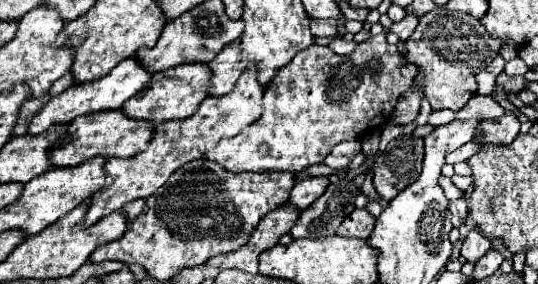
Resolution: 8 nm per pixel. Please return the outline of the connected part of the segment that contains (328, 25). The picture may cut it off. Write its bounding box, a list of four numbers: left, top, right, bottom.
[311,19,337,37]

